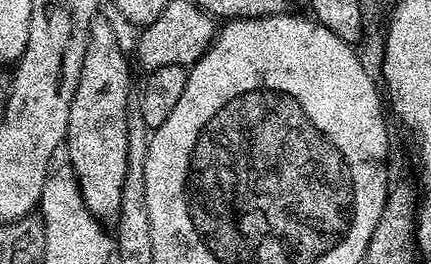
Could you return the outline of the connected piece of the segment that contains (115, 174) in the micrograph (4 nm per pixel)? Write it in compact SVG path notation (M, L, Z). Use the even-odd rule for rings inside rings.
M101 20L91 23L83 72L71 103L67 150L68 164L77 175L85 205L94 217L113 219L120 211L124 177L128 171L127 101L131 88L129 61L121 50L121 41L116 31Z

